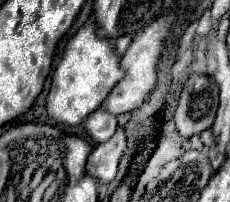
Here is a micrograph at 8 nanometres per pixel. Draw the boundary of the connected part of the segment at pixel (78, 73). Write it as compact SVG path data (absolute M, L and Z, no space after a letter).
M82 26L66 44L60 62L52 74L52 88L46 98L46 112L50 118L60 124L78 126L88 118L96 108L102 106L108 92L116 82L124 78L124 70L120 68L120 60L114 54L112 42L108 38L100 38L96 34L96 26Z

